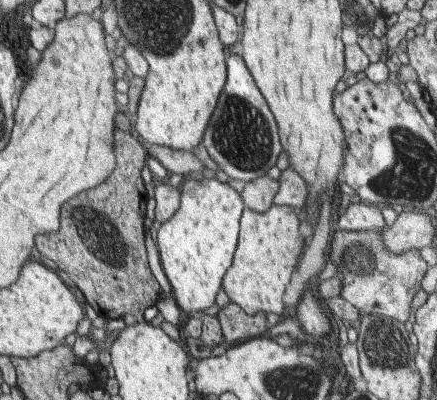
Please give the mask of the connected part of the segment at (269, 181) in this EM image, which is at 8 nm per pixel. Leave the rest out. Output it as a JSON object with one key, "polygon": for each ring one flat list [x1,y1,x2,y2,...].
{"polygon":[[266,175,246,182,242,191,242,199,248,209,256,212,266,212,272,207,274,196,278,193,279,181]]}

